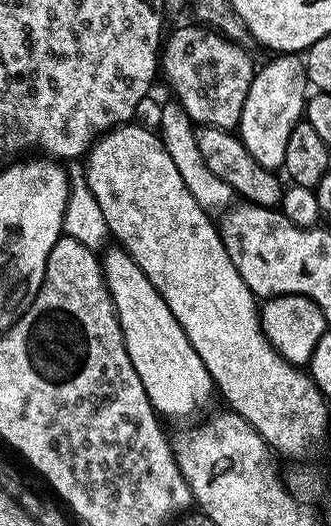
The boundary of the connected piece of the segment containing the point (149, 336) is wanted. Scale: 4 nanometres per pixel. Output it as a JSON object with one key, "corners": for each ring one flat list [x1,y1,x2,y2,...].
{"corners":[[109,246,103,252,103,271,105,274,105,285,113,299,113,310,119,318,119,326,123,330,123,342,127,346,127,358,131,358,131,366,135,366,135,374,139,374,139,382,143,382,143,390,147,390,147,398,151,402,153,411,162,417,174,416,181,420,184,416,193,416,201,412,209,403,215,400,215,385,207,366,203,366,203,358,195,354,195,346,183,334,183,326,171,314,167,302,151,286,147,274,139,270,139,266,120,246]]}

